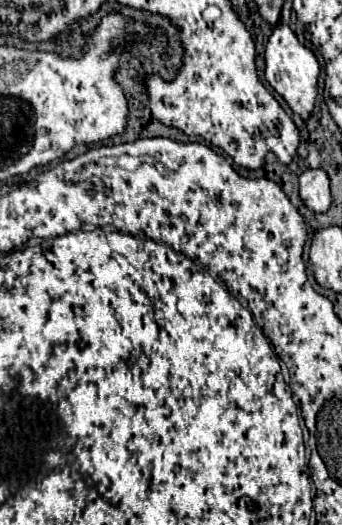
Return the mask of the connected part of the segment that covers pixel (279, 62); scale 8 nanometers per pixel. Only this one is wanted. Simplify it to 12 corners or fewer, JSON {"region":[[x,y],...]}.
{"region":[[286,24],[266,44],[266,80],[302,120],[320,64]]}

